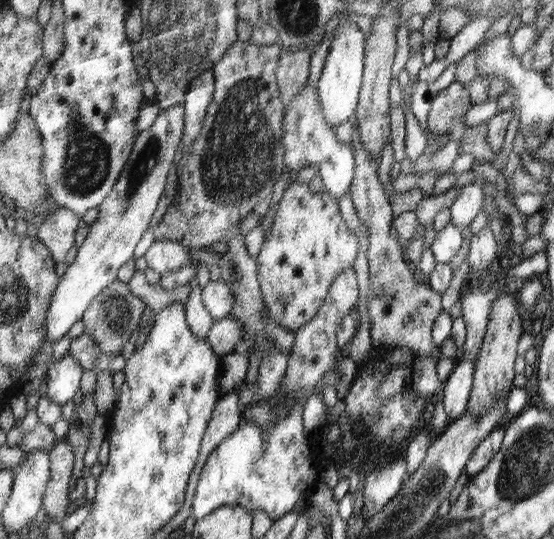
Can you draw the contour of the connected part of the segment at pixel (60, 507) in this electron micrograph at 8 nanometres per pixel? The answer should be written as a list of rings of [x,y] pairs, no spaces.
[[[65,439],[56,440],[49,451],[49,484],[45,490],[44,510],[52,522],[61,521],[68,507],[68,487],[72,477],[73,447]]]

